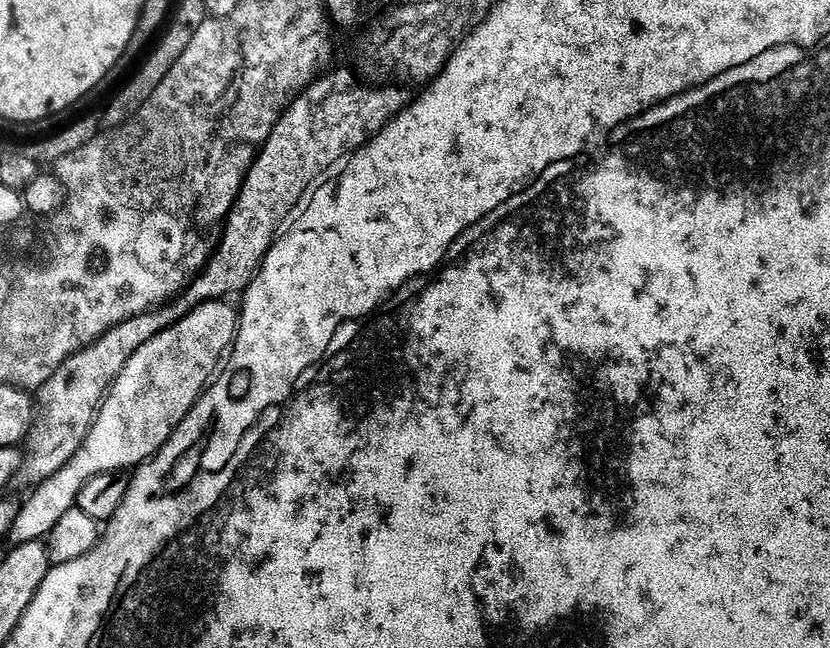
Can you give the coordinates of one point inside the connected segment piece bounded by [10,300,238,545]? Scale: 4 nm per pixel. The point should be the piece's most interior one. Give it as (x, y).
(160, 384)

